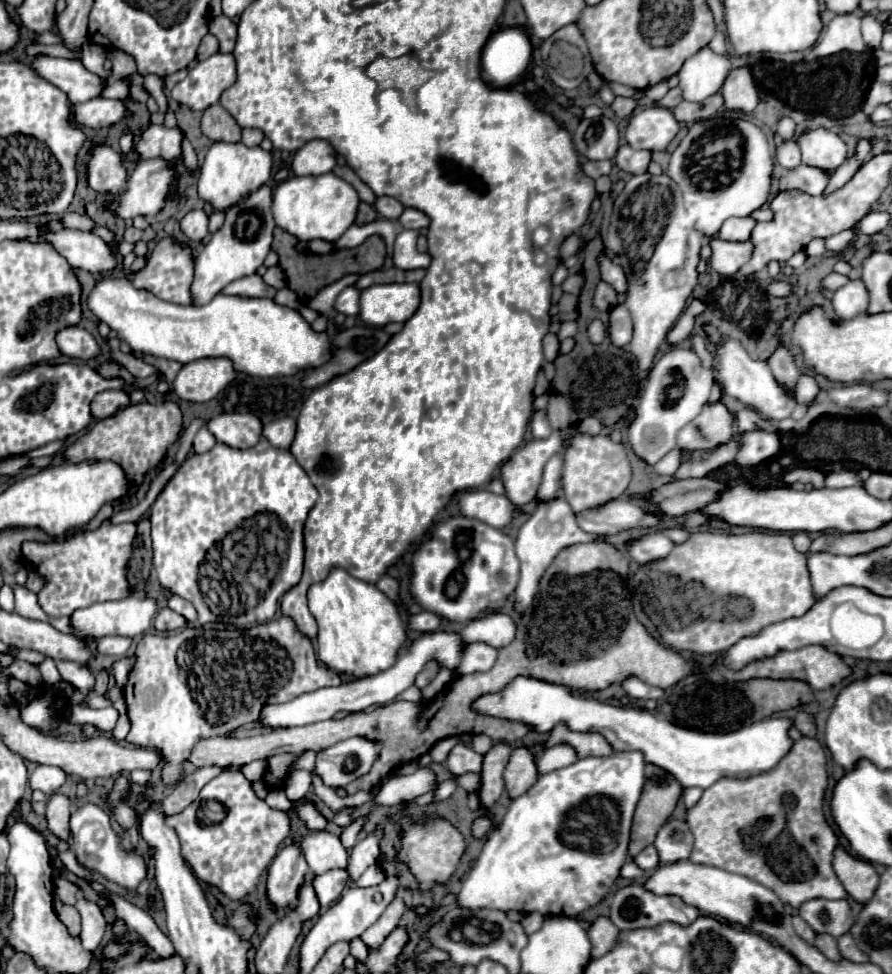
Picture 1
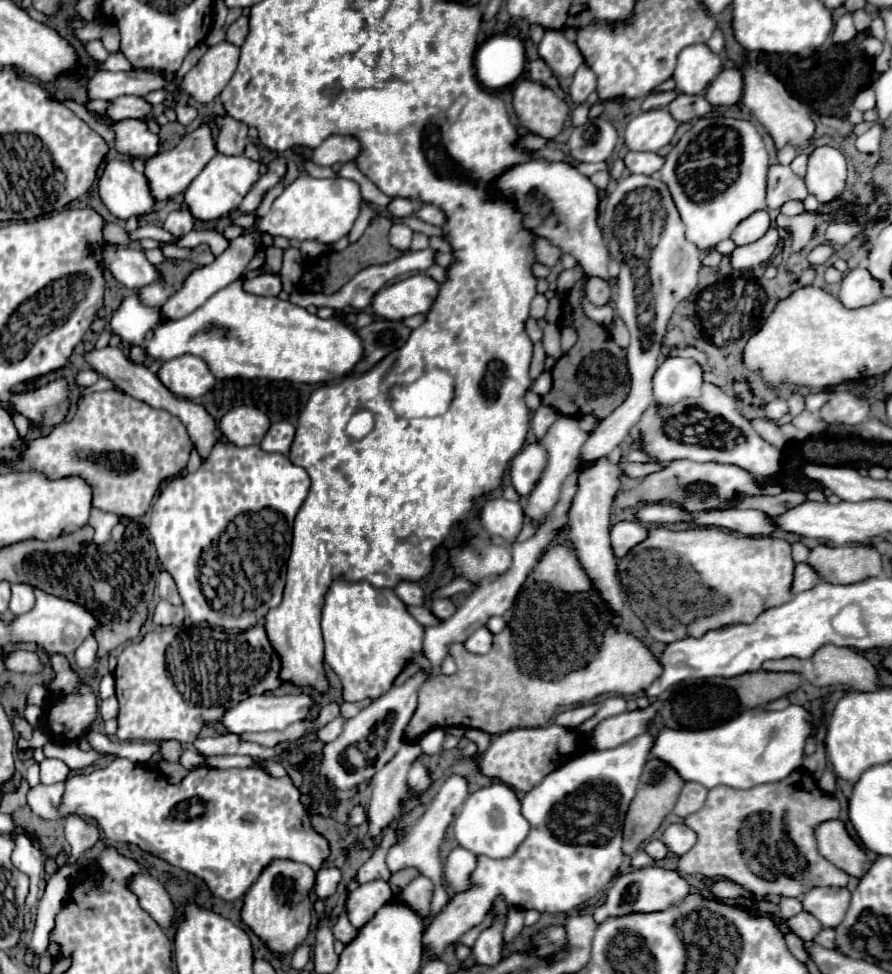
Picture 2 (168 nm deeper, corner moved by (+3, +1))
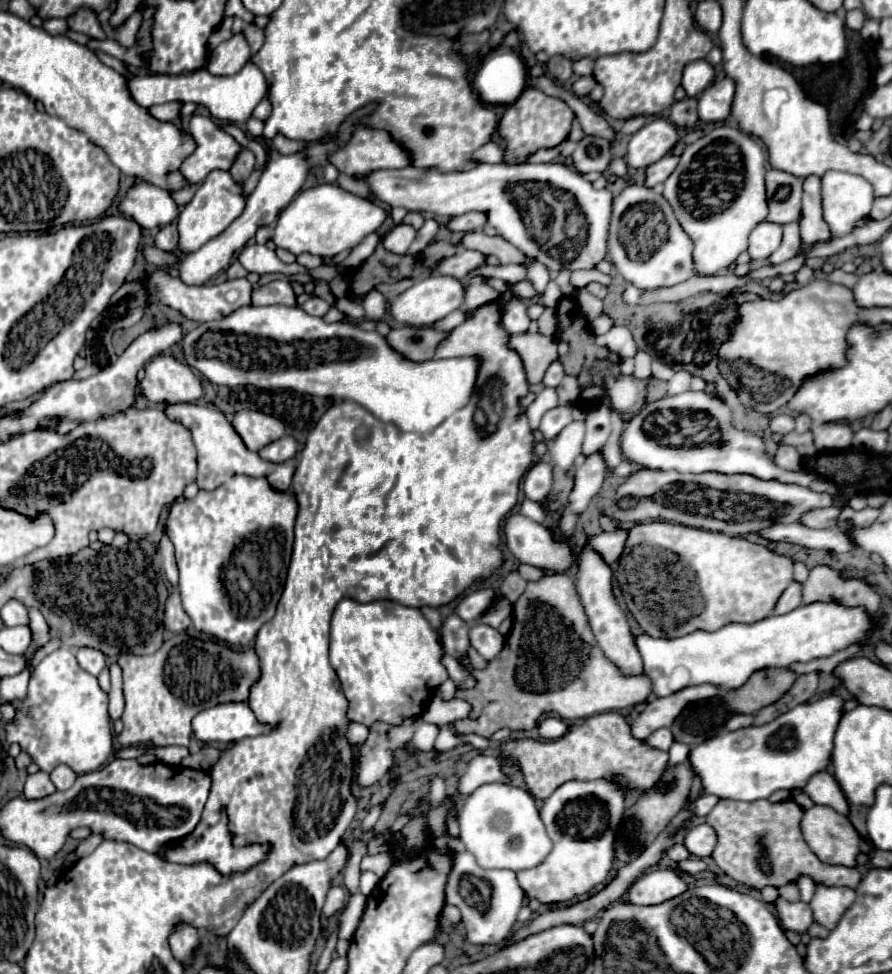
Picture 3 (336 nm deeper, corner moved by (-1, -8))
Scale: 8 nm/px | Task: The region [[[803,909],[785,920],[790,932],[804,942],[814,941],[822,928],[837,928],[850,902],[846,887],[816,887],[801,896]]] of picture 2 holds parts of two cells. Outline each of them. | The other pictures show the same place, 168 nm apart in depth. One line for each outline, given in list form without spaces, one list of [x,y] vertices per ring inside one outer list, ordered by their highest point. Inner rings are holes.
[[[816,887],[801,896],[803,909],[824,928],[837,928],[843,921],[850,902],[846,887]]]
[[[805,909],[796,913],[795,916],[791,916],[785,920],[785,925],[789,928],[790,932],[800,936],[804,942],[814,941],[818,932],[821,932],[822,926],[819,920],[816,920],[810,912],[806,912]]]

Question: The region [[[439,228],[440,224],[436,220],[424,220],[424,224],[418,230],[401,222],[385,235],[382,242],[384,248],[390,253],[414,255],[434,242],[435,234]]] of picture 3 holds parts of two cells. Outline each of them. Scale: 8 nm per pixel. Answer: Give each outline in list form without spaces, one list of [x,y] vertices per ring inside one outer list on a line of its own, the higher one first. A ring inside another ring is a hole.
[[[424,220],[422,227],[416,230],[415,240],[413,240],[413,244],[407,250],[407,254],[414,255],[420,253],[422,249],[434,242],[435,234],[439,228],[440,224],[436,220]]]
[[[401,222],[400,225],[396,225],[394,229],[391,229],[391,231],[385,235],[382,242],[388,252],[405,255],[410,245],[413,244],[415,236],[416,230],[411,227],[411,225]]]

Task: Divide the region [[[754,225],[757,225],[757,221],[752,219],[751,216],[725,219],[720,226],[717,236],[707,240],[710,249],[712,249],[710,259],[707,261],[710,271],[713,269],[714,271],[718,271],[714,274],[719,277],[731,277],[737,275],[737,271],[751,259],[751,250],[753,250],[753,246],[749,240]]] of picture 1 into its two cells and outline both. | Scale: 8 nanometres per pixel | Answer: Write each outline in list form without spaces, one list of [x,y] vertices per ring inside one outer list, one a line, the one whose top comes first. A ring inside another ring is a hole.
[[[751,216],[725,219],[717,236],[724,241],[748,241],[754,225],[757,225],[757,221]]]
[[[718,236],[707,240],[712,254],[708,259],[710,271],[718,271],[714,274],[719,277],[731,277],[737,275],[737,271],[751,259],[753,246],[751,241],[724,241]]]

